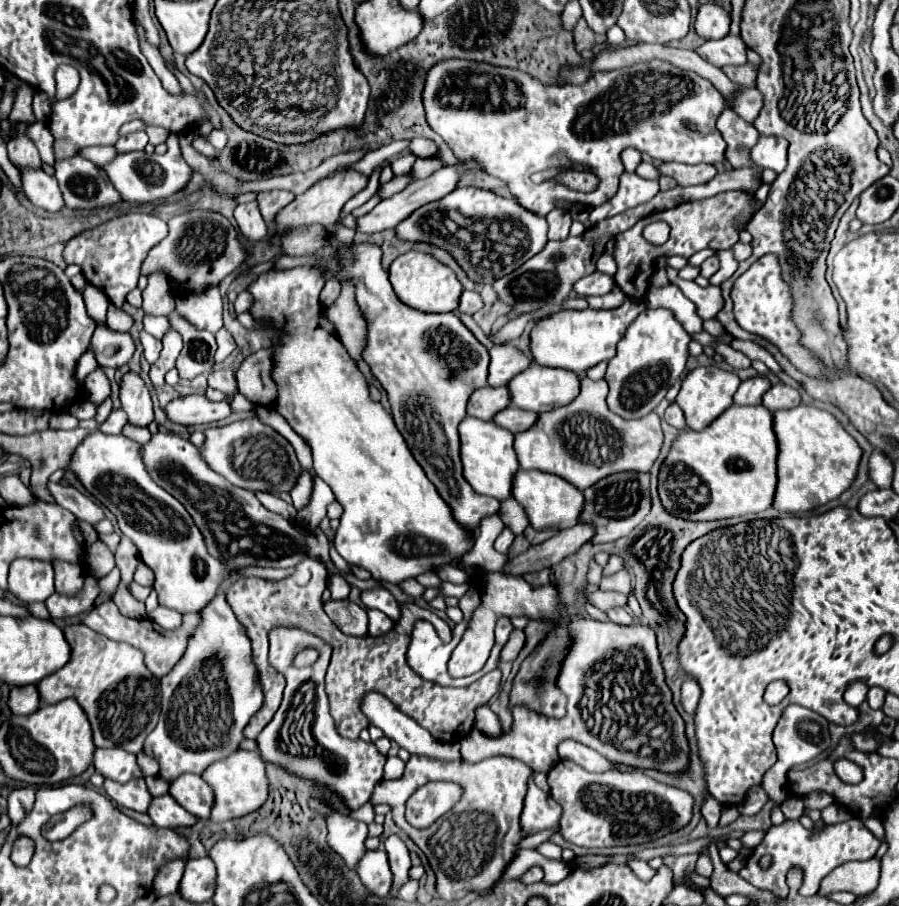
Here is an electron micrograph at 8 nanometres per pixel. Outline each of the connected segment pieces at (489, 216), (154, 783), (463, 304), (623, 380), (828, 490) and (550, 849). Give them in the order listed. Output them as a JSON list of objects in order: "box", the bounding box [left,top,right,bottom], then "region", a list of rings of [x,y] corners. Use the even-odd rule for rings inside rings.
[{"box":[395,186,547,284],"region":[[[463,186],[455,192],[417,208],[395,228],[399,240],[427,242],[449,252],[475,284],[491,284],[517,270],[547,244],[547,222],[543,216],[507,200],[491,190]]]},{"box":[145,776,169,796],"region":[[[160,776],[145,777],[147,788],[152,796],[161,796],[169,793],[169,783]]]},{"box":[457,290,483,314],"region":[[[465,290],[465,292],[461,294],[461,302],[459,302],[459,308],[457,308],[457,310],[459,310],[461,314],[475,314],[481,306],[483,306],[481,296],[479,296],[477,292]]]},{"box":[605,308,691,418],"region":[[[645,308],[617,344],[617,356],[609,360],[605,374],[609,384],[609,408],[621,418],[643,418],[653,412],[653,408],[665,398],[667,390],[685,372],[689,342],[691,336],[669,308]]]},{"box":[773,404,861,514],"region":[[[805,404],[779,410],[773,412],[773,430],[779,444],[775,510],[791,514],[807,512],[839,498],[851,486],[857,474],[861,448],[829,412]]]},{"box":[537,842,561,860],"region":[[[543,842],[539,848],[537,848],[545,858],[551,858],[551,860],[561,860],[561,848],[553,842]]]}]

